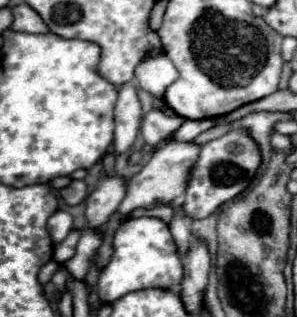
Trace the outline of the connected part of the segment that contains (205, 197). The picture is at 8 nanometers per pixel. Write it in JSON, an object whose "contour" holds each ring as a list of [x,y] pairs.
{"contour":[[[232,129],[226,135],[202,145],[200,157],[194,165],[192,179],[186,189],[182,211],[192,219],[204,219],[212,215],[222,203],[234,199],[252,183],[260,163],[262,163],[260,147],[252,139],[248,129]]]}

